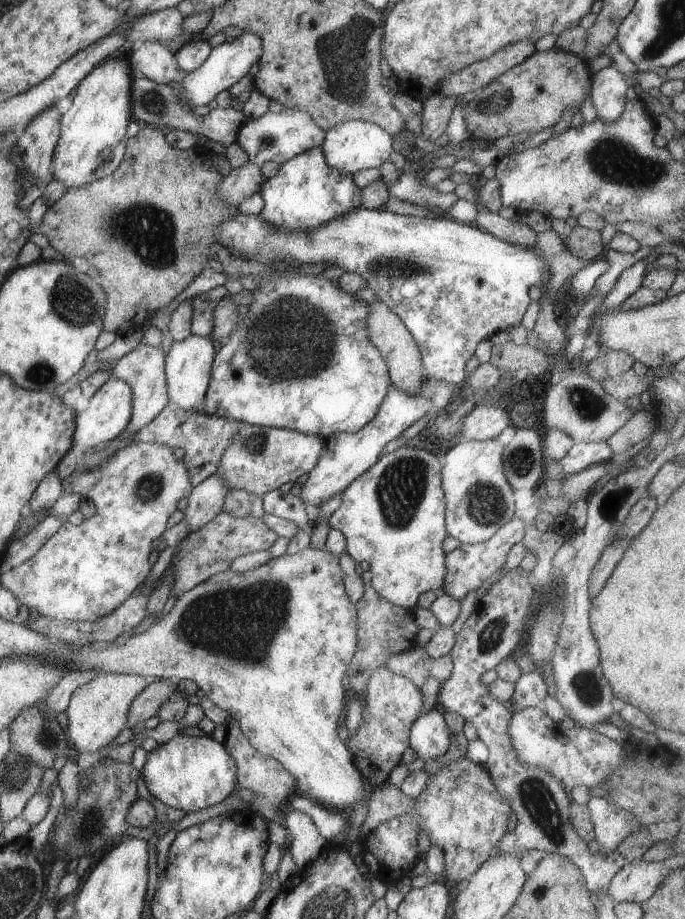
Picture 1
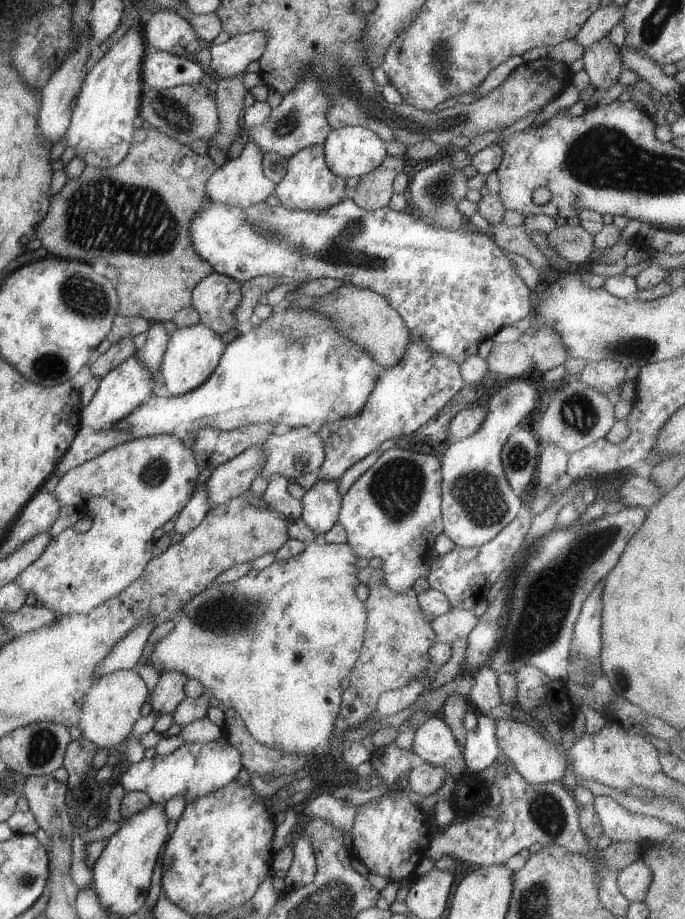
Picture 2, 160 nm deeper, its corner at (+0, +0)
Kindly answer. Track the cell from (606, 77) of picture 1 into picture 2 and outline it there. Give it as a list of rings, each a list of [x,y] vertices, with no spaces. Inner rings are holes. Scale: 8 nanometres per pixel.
[[[608,36],[590,43],[585,48],[581,58],[584,62],[583,68],[596,89],[606,90],[618,83],[623,71],[619,49]]]

